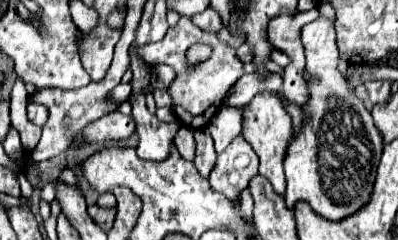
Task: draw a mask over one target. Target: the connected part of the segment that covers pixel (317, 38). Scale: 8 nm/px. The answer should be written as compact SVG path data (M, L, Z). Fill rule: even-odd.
M318 17L316 21L308 23L302 29L302 43L306 49L306 69L310 75L314 75L312 81L308 81L310 87L310 101L304 105L304 111L312 117L300 129L300 135L294 137L288 145L288 153L284 159L284 171L286 171L286 203L288 209L294 209L296 201L306 201L320 217L328 221L340 221L348 215L354 215L368 203L372 197L372 185L376 181L376 163L380 163L382 155L382 135L374 125L372 115L366 111L364 103L348 91L348 81L338 69L338 47L336 47L336 29L334 29L334 17Z

